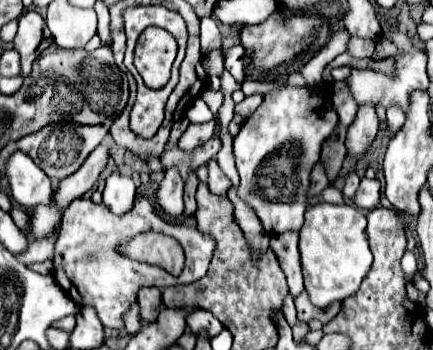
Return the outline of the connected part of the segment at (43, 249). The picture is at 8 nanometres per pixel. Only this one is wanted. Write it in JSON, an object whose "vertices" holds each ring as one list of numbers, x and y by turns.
{"vertices":[[56,232,50,234,48,238,42,238,42,240,30,242,28,248,26,248,26,252,16,254,16,258,18,258,22,264,26,264,26,266,30,266,30,264,34,264,34,262,50,260,50,256,52,256,52,252,54,252,54,242,52,242,54,236,56,236]]}

